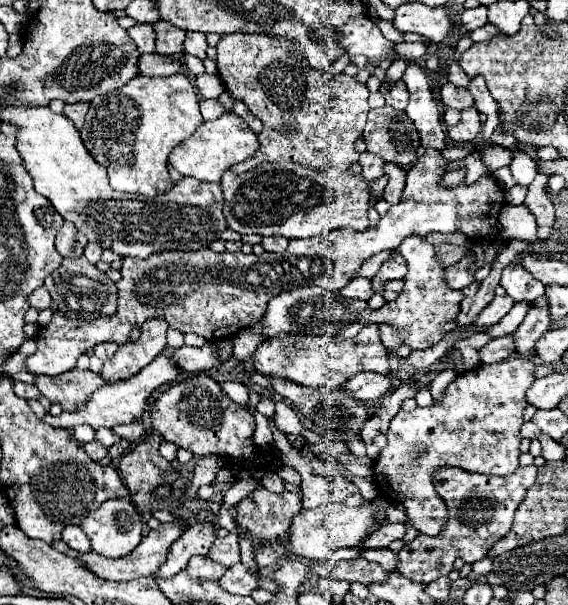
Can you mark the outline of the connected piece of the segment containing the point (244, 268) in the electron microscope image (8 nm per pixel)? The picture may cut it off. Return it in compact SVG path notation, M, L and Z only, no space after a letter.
M427 149L423 157L417 159L417 163L407 171L407 185L403 191L403 197L397 205L389 207L389 211L379 219L377 225L369 225L367 231L355 231L351 227L323 233L319 237L309 237L309 239L295 239L289 241L287 251L283 253L263 253L261 257L257 255L245 255L245 253L215 253L207 247L199 251L161 251L153 253L147 259L135 259L135 257L125 257L123 267L121 267L121 281L119 281L119 299L117 299L117 311L113 315L103 315L99 319L87 321L87 319L69 319L65 313L55 311L53 319L49 325L41 327L41 349L27 357L25 365L31 373L39 375L61 375L65 371L75 369L77 359L93 349L99 343L113 341L117 345L125 345L131 341L131 329L141 327L147 319L165 319L173 329L181 333L197 333L205 337L207 341L219 341L219 339L231 339L239 329L249 327L257 321L263 319L267 311L269 299L283 291L295 291L299 287L309 287L317 285L323 287L325 291L339 291L343 289L359 271L363 261L367 261L371 255L387 249L397 249L401 241L409 235L421 235L425 237L431 231L439 233L453 233L461 231L467 237L485 237L493 235L497 231L497 215L501 207L505 205L503 201L503 189L495 183L493 177L485 175L475 185L457 185L455 189L441 187L439 183L443 181L443 175L447 173L447 163L439 151Z

